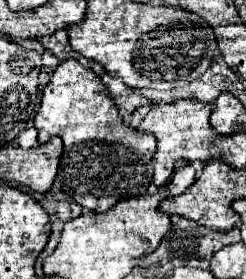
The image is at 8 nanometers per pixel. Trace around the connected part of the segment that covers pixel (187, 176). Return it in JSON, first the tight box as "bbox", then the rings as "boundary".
{"bbox":[166,165,196,195],"boundary":[[[192,165],[180,167],[174,171],[172,179],[166,183],[166,193],[168,195],[180,195],[184,189],[188,189],[196,181],[196,171]]]}

